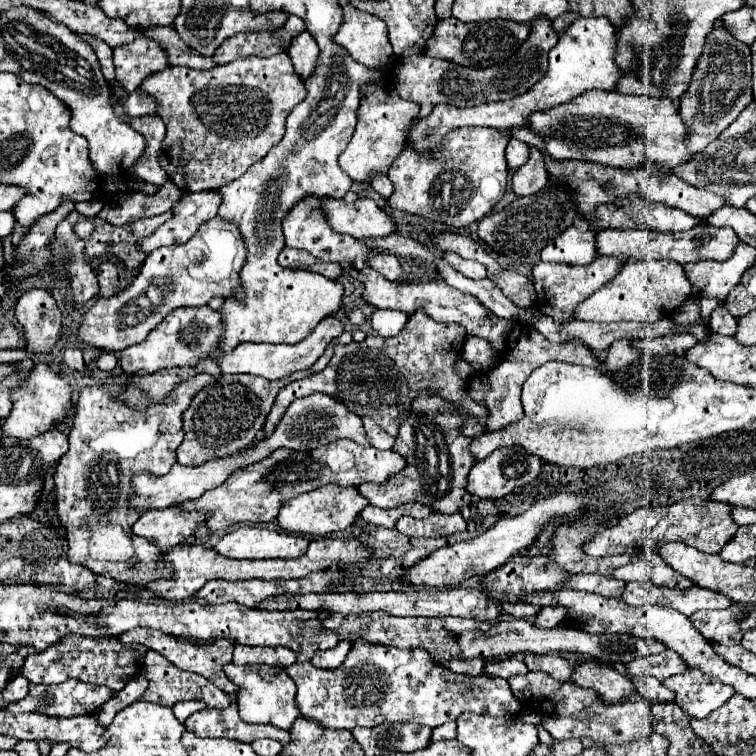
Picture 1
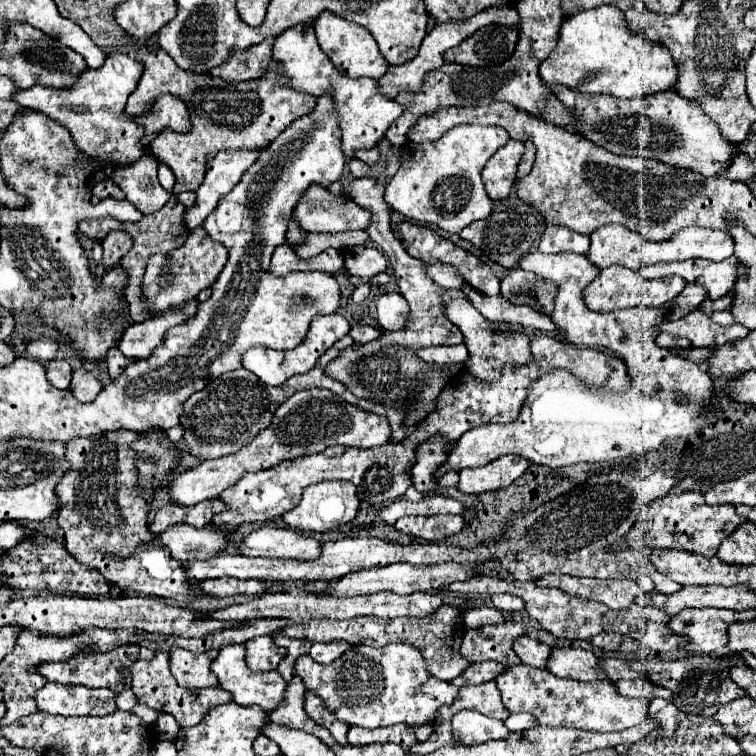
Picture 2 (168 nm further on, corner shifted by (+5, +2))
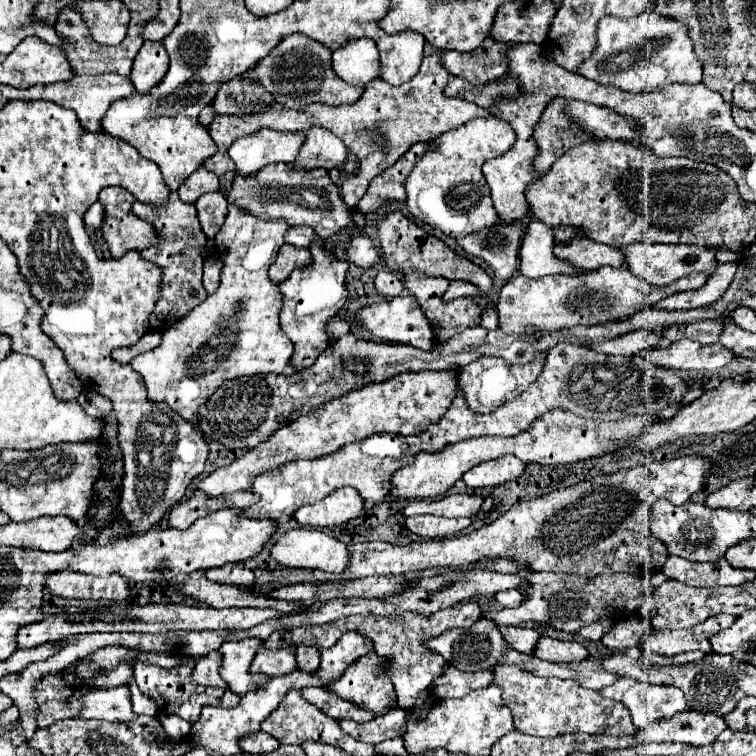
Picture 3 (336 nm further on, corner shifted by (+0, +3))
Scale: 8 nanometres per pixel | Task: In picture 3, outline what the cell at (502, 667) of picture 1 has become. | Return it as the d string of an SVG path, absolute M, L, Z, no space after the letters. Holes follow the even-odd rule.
M452 665L444 667L444 673L432 681L430 691L438 699L458 699L474 689L484 689L492 683L492 671L476 671L476 673L464 673L458 671Z

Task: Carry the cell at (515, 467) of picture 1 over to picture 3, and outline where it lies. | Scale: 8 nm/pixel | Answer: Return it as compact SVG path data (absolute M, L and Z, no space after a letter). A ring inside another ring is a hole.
M506 455L500 459L484 461L468 469L462 479L470 489L484 489L484 487L502 485L506 481L514 481L522 475L522 471L524 471L524 463L514 455Z

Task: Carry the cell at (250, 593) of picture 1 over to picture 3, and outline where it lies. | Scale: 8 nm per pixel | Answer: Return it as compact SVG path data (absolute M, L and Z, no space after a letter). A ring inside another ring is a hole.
M228 563L216 569L208 569L206 577L214 583L226 583L226 585L252 585L254 573L244 567L244 563Z

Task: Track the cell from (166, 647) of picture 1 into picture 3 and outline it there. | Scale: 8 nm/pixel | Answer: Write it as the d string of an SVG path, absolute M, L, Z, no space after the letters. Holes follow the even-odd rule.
M212 651L206 657L200 657L196 661L196 667L192 671L192 679L198 685L212 685L212 687L226 687L226 681L220 677L220 665L222 655L220 651Z

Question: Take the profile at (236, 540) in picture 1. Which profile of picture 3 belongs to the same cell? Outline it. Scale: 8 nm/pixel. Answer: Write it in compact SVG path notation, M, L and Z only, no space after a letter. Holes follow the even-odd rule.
M300 527L300 529L292 529L292 531L284 533L276 541L270 555L284 567L320 569L320 571L328 571L328 573L342 573L350 563L350 551L348 551L346 543L342 543L336 537L326 535L318 529L308 529L308 527Z

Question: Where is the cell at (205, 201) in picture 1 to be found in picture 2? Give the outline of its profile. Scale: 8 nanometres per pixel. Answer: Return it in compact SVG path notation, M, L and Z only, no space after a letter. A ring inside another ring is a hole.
M225 150L215 154L207 162L207 176L197 190L197 202L183 212L183 224L189 230L195 230L203 224L203 220L215 210L219 198L227 194L235 182L243 176L243 172L257 160L259 152L239 152L239 150Z

